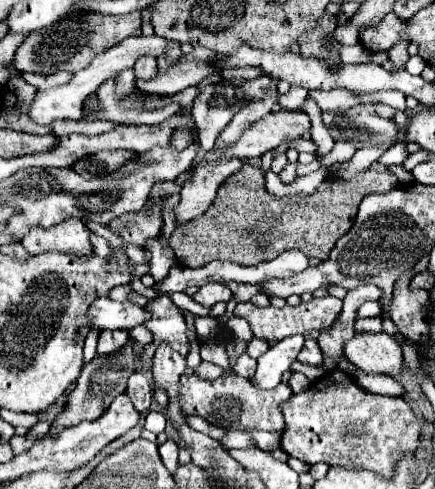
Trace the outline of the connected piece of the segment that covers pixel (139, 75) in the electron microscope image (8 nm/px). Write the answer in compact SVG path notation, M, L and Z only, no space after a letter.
M140 57L140 61L136 61L136 65L134 65L134 71L136 71L136 79L152 79L158 73L156 59Z

